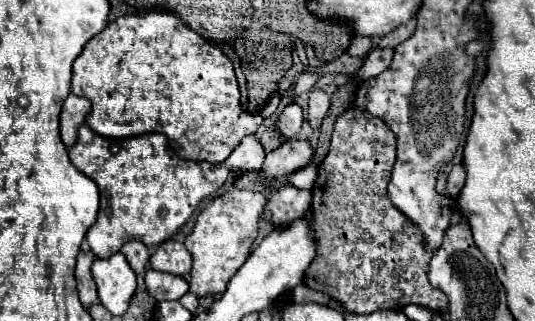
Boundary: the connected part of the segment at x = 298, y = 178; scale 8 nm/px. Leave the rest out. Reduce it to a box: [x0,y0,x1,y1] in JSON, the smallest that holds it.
[289,164,318,190]

